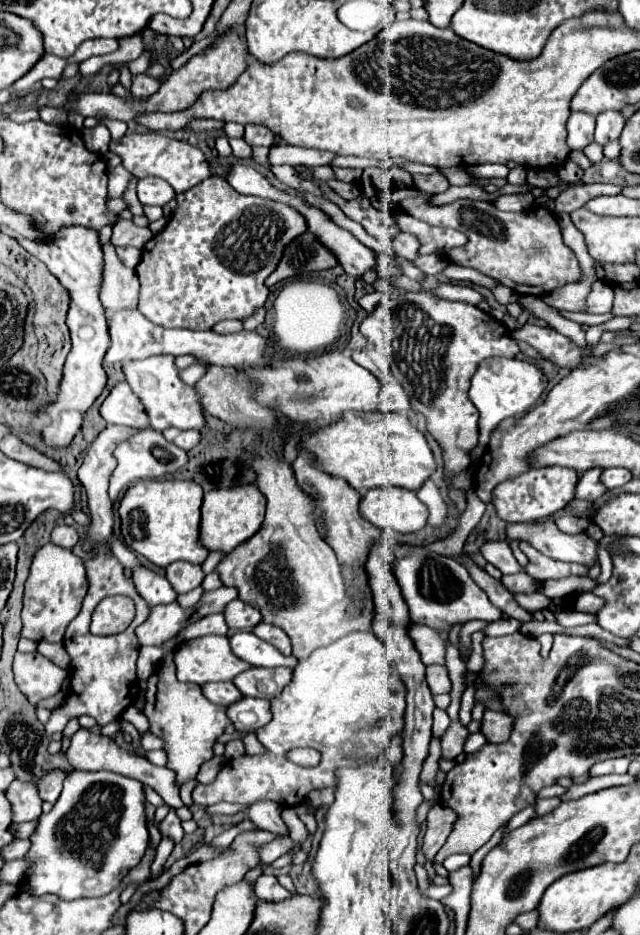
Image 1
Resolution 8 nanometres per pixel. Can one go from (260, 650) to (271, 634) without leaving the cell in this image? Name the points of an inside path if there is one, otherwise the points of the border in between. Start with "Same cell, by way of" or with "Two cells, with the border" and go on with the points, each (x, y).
Two cells, with the border (252, 632), (256, 637), (276, 647), (280, 653), (287, 656), (292, 654)

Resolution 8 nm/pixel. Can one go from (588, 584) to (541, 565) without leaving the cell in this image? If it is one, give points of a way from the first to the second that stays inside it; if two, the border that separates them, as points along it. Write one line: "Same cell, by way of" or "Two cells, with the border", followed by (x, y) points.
Two cells, with the border (537, 582), (563, 579), (564, 577), (569, 576), (588, 576)

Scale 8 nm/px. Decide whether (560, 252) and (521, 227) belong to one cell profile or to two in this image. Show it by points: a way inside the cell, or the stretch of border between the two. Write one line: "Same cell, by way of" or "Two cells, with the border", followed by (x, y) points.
Same cell, by way of (541, 237)

